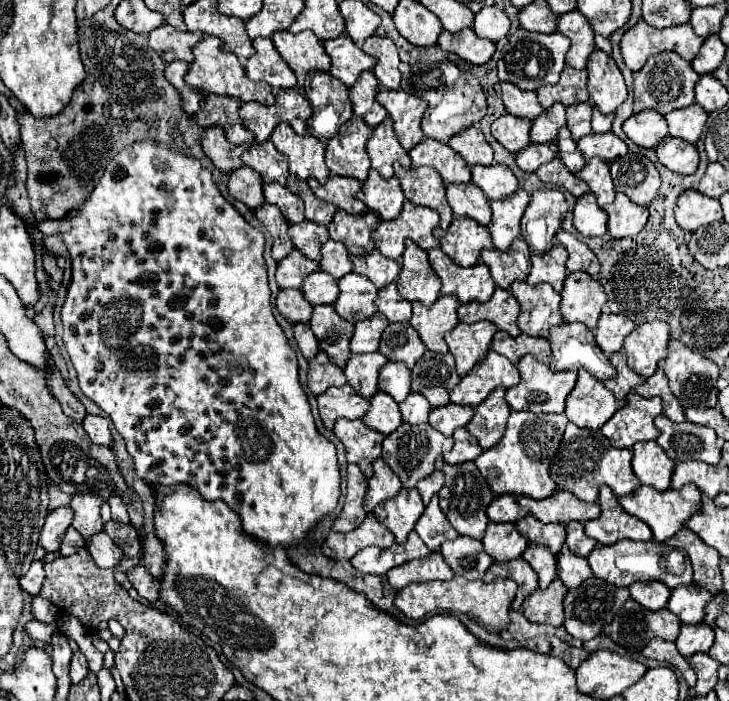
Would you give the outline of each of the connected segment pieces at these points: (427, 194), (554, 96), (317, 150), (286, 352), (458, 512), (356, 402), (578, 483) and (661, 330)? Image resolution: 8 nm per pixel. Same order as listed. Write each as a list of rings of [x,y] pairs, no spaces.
[[[396,165],[394,175],[400,179],[402,191],[408,201],[412,201],[414,205],[422,205],[438,211],[440,229],[446,231],[454,219],[454,213],[446,201],[446,185],[440,173],[430,167],[402,169],[400,165]]]
[[[570,65],[564,67],[562,75],[560,75],[560,81],[556,85],[546,85],[546,87],[540,87],[536,93],[538,93],[538,101],[544,109],[550,109],[556,101],[562,103],[562,105],[574,105],[574,103],[582,103],[582,101],[588,101],[588,91],[586,91],[586,81],[588,81],[588,75],[586,75],[586,69],[578,71]]]
[[[282,123],[274,129],[270,141],[288,157],[290,173],[294,173],[298,179],[314,177],[318,183],[324,183],[330,177],[324,161],[324,143],[310,133],[298,135],[288,123]]]
[[[154,139],[136,141],[136,143],[128,145],[126,149],[118,151],[118,153],[114,155],[114,159],[110,161],[110,165],[106,167],[102,179],[100,179],[98,185],[94,187],[94,191],[90,193],[90,197],[88,197],[78,209],[72,209],[66,217],[62,217],[62,219],[58,219],[58,221],[50,219],[50,221],[46,221],[46,223],[38,223],[36,229],[40,229],[40,233],[44,233],[44,235],[60,235],[62,241],[64,241],[64,245],[68,247],[68,253],[70,253],[70,257],[72,257],[72,281],[70,281],[70,287],[68,287],[68,293],[66,293],[66,301],[64,301],[64,305],[62,305],[62,325],[64,325],[64,335],[62,335],[62,337],[64,337],[64,347],[66,347],[66,351],[68,351],[68,355],[70,355],[70,361],[72,361],[76,373],[78,373],[78,381],[80,381],[82,393],[84,393],[88,399],[92,399],[92,401],[94,401],[94,403],[96,403],[96,405],[112,419],[116,431],[124,437],[128,455],[134,459],[134,471],[136,471],[136,475],[138,475],[140,479],[144,479],[146,483],[150,483],[150,485],[174,485],[174,483],[186,483],[186,485],[196,487],[196,489],[200,491],[200,495],[202,495],[204,499],[208,499],[208,501],[220,499],[220,501],[228,503],[228,505],[240,515],[244,531],[246,531],[250,537],[258,539],[260,543],[264,543],[264,545],[268,545],[268,547],[284,547],[284,549],[290,549],[290,547],[296,547],[296,545],[304,543],[304,541],[310,537],[310,533],[316,529],[316,525],[318,525],[322,519],[326,519],[326,517],[334,511],[334,507],[338,505],[338,497],[340,497],[340,469],[338,469],[338,461],[336,461],[336,447],[334,447],[334,443],[328,441],[328,439],[316,429],[316,425],[314,425],[314,417],[312,417],[312,411],[310,411],[308,397],[306,397],[306,393],[304,393],[304,389],[300,387],[300,381],[298,381],[298,361],[296,361],[296,351],[290,347],[290,343],[288,343],[284,331],[282,331],[282,327],[278,325],[278,321],[276,321],[276,317],[274,317],[274,313],[272,313],[272,305],[270,305],[270,289],[268,289],[268,269],[266,269],[266,263],[264,263],[264,257],[262,257],[262,253],[264,253],[264,233],[262,233],[260,229],[252,227],[252,225],[250,225],[250,223],[248,223],[248,221],[246,221],[246,219],[244,219],[244,217],[242,217],[242,215],[240,215],[240,213],[238,213],[238,211],[222,197],[222,195],[220,195],[216,183],[212,181],[210,171],[206,171],[206,169],[200,165],[200,161],[198,161],[196,157],[190,157],[190,155],[186,155],[184,151],[178,151],[178,149],[162,147],[162,145],[158,145],[158,141],[154,141]]]
[[[438,457],[436,469],[446,475],[446,483],[444,483],[444,487],[440,489],[438,495],[440,495],[440,507],[442,507],[444,515],[448,517],[450,525],[460,535],[466,535],[466,537],[472,537],[472,539],[482,539],[484,531],[486,531],[486,525],[490,523],[486,519],[486,509],[488,509],[490,501],[494,499],[494,493],[492,493],[490,485],[480,475],[478,467],[470,461],[462,463],[462,465],[448,465],[444,459]]]
[[[352,385],[344,387],[330,387],[322,395],[318,395],[318,411],[324,427],[330,431],[334,421],[344,419],[362,419],[368,411],[368,399],[356,393]]]
[[[568,423],[560,449],[554,455],[550,473],[552,473],[558,489],[570,491],[582,501],[594,503],[594,501],[598,501],[598,493],[600,493],[602,485],[608,485],[618,497],[640,487],[640,481],[634,475],[630,461],[632,461],[632,449],[620,451],[620,449],[612,447],[600,431],[580,429],[574,423]]]
[[[650,321],[636,327],[624,343],[628,367],[648,379],[658,369],[658,361],[668,353],[668,335],[670,327],[662,321]]]

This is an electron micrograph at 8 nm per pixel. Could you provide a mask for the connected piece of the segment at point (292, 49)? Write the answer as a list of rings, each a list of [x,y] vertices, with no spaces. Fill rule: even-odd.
[[[278,31],[272,37],[278,53],[292,67],[298,77],[298,91],[304,95],[304,79],[310,71],[330,71],[330,57],[324,51],[322,41],[312,31],[290,33]]]

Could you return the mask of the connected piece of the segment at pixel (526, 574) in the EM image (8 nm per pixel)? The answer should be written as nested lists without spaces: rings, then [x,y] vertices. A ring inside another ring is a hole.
[[[512,559],[506,563],[492,563],[492,567],[486,571],[484,581],[490,581],[494,577],[504,577],[504,579],[514,579],[518,583],[518,591],[516,591],[516,599],[512,601],[512,609],[520,609],[522,601],[534,591],[538,589],[538,577],[534,573],[534,569],[522,559]]]

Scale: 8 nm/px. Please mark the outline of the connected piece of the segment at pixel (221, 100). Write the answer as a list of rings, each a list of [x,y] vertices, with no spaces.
[[[208,95],[200,111],[194,115],[196,123],[200,127],[214,127],[220,125],[226,131],[226,137],[230,143],[252,143],[254,133],[246,131],[244,123],[240,121],[240,105],[242,101],[234,97],[222,97],[222,95]]]

